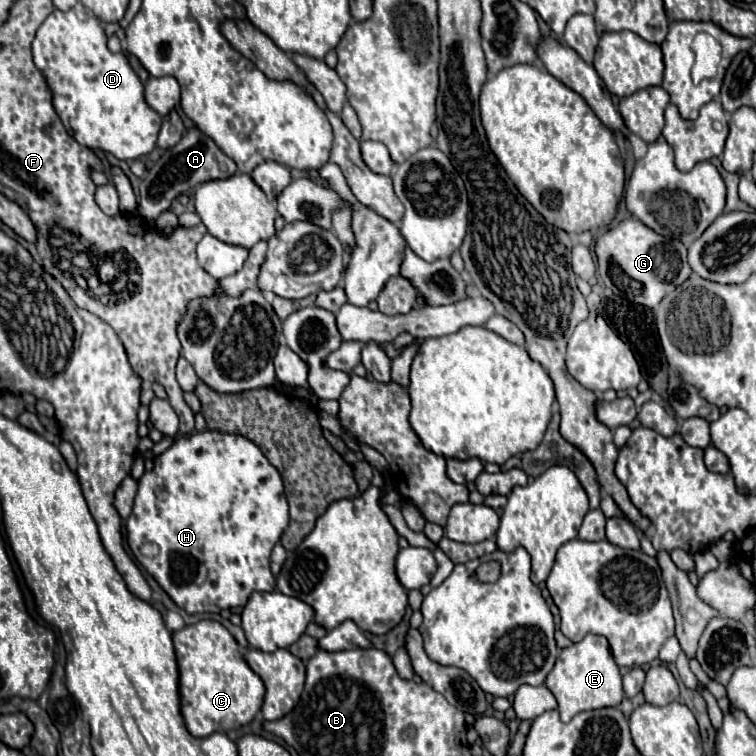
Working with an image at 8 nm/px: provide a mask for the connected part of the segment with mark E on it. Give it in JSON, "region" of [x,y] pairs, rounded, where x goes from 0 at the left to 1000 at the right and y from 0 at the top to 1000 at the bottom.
{"region":[[[776,839],[769,849],[745,857],[731,886],[724,892],[721,907],[737,923],[739,931],[737,939],[745,955],[753,955],[766,942],[816,934],[824,926],[821,892],[806,860],[806,849],[800,841],[790,841],[790,839]]]}

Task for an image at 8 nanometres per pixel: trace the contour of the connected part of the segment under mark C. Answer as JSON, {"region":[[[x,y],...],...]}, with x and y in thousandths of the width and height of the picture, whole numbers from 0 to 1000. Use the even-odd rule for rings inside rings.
{"region":[[[266,820],[229,836],[237,881],[239,944],[255,974],[276,974],[329,958],[348,934],[351,907],[321,873],[311,844],[284,820]]]}

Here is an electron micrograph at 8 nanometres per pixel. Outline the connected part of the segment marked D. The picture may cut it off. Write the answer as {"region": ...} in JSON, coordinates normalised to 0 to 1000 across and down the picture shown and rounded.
{"region":[[[102,5],[89,16],[70,13],[70,19],[62,21],[62,26],[52,34],[49,48],[44,53],[44,82],[54,93],[67,119],[67,132],[75,153],[81,156],[89,172],[97,172],[97,183],[107,193],[144,201],[157,212],[176,212],[192,206],[208,193],[213,153],[192,138],[189,108],[171,87],[163,69],[149,71],[142,63],[142,48],[136,42],[136,34],[126,24],[126,19],[118,16],[112,8]]]}

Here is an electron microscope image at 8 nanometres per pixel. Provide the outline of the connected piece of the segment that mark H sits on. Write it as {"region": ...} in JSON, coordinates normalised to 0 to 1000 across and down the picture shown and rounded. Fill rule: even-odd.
{"region":[[[271,569],[271,571],[255,571],[250,577],[234,579],[226,593],[221,593],[216,601],[210,601],[205,606],[202,622],[192,624],[184,635],[179,669],[176,669],[173,683],[165,690],[165,698],[168,698],[168,720],[171,720],[173,730],[179,733],[179,738],[184,741],[184,746],[208,767],[208,772],[224,786],[224,791],[237,804],[242,804],[247,812],[266,812],[266,810],[284,812],[284,810],[292,810],[295,804],[324,802],[335,783],[361,783],[364,780],[364,762],[356,754],[356,733],[358,733],[361,722],[369,717],[380,693],[382,693],[382,672],[380,672],[380,659],[374,651],[374,638],[372,638],[369,624],[364,624],[364,616],[348,603],[348,598],[332,582],[327,582],[321,577]],[[194,717],[202,717],[210,722],[210,733],[205,738],[194,738],[184,730],[184,725]]]}

